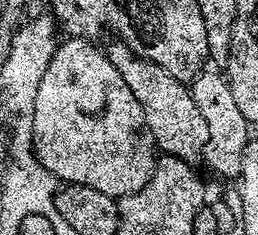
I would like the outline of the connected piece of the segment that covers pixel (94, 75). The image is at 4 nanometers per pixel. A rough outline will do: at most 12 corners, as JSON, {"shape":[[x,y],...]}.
{"shape":[[65,38],[32,148],[61,184],[148,184],[152,134],[122,73]]}

